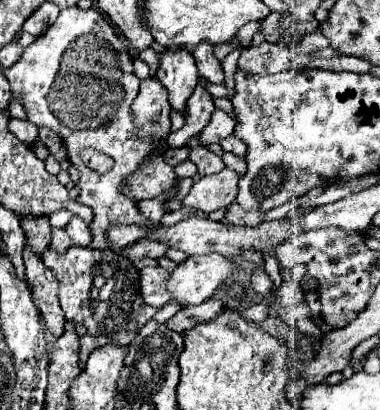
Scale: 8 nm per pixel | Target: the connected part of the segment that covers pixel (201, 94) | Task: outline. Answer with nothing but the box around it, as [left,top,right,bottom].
[168,78,214,148]

